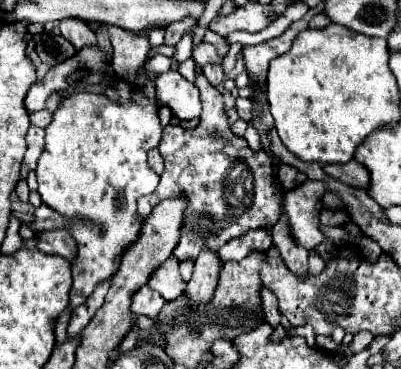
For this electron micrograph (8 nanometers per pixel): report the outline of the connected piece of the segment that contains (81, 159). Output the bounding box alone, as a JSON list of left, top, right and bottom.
[36,25,198,311]

